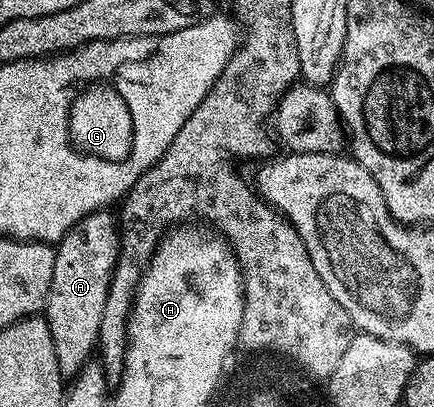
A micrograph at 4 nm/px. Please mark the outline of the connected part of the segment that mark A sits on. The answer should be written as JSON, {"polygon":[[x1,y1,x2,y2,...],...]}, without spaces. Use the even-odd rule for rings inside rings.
{"polygon":[[100,209,87,215,71,227,55,248,55,271,51,271,51,291,43,316,51,331,51,343,55,343,55,359,59,359,62,378,76,377,82,367,90,364,99,345,103,311,107,307,107,293,115,271,117,256,121,250,119,221,109,209]]}

